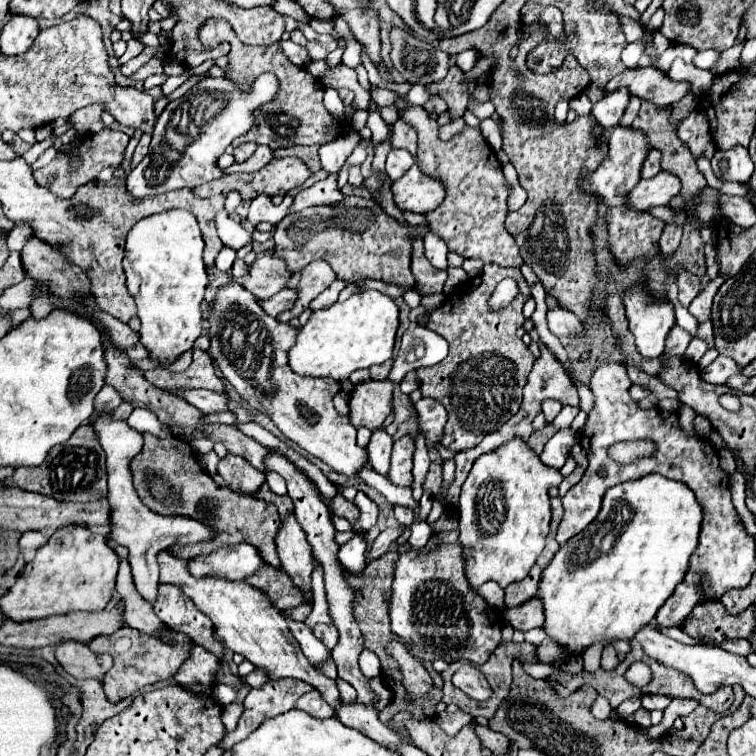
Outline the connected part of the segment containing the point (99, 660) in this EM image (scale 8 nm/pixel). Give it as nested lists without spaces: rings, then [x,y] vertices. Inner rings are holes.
[[[60,642],[56,646],[56,660],[78,680],[94,678],[102,682],[104,674],[112,668],[112,658],[108,654],[94,654],[86,644],[78,642]]]

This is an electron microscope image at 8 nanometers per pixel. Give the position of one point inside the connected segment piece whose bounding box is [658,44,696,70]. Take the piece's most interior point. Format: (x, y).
(683, 51)

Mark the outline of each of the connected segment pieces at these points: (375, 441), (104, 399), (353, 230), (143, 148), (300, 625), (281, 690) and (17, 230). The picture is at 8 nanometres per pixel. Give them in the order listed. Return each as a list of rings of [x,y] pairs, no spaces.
[[[394,412],[384,421],[382,430],[376,430],[370,438],[370,444],[368,444],[368,454],[370,454],[370,464],[372,468],[378,472],[378,474],[384,474],[388,476],[388,470],[390,470],[390,452],[392,452],[392,438],[388,436],[388,432],[384,430],[384,427],[390,425],[394,420]]]
[[[104,386],[96,398],[96,410],[116,410],[122,404],[122,396],[112,386]]]
[[[346,196],[342,202],[334,206],[312,206],[296,214],[288,214],[276,228],[274,252],[286,262],[288,272],[296,274],[304,270],[314,260],[326,260],[336,272],[338,280],[346,280],[348,284],[358,282],[362,278],[382,280],[388,284],[398,284],[412,288],[414,276],[410,272],[410,254],[412,254],[412,234],[426,234],[426,226],[402,226],[394,218],[388,218],[384,210],[374,200],[364,200],[358,196]]]
[[[142,134],[136,150],[134,150],[134,156],[132,156],[132,166],[138,166],[140,160],[148,154],[148,144],[150,144],[150,134]]]
[[[288,620],[288,626],[290,626],[294,638],[298,640],[304,656],[308,658],[308,662],[312,666],[320,666],[320,664],[326,664],[330,660],[330,650],[312,634],[312,630],[304,622]]]
[[[294,678],[266,682],[262,688],[250,690],[248,696],[244,698],[244,714],[238,722],[238,728],[234,730],[234,734],[224,736],[222,748],[228,750],[236,742],[244,740],[248,734],[252,734],[264,720],[292,710],[294,702],[310,690],[314,690],[314,688],[310,688],[310,686],[306,686],[306,682],[298,682]]]
[[[14,226],[10,232],[8,232],[8,249],[10,252],[20,252],[22,246],[28,242],[32,234],[26,230],[26,226]]]

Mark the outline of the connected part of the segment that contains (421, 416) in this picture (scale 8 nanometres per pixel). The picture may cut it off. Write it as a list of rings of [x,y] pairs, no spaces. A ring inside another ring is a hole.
[[[420,398],[414,408],[418,412],[418,422],[428,446],[436,446],[446,424],[446,408],[434,398]]]

